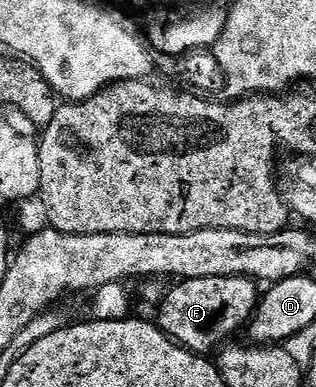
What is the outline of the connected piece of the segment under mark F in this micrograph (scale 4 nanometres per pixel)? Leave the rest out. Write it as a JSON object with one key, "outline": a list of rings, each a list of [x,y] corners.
{"outline":[[[249,276],[192,278],[191,280],[178,280],[175,285],[171,292],[169,289],[163,295],[160,303],[157,305],[158,317],[156,317],[156,323],[175,344],[186,348],[190,352],[197,352],[199,354],[210,354],[210,351],[213,353],[219,346],[225,345],[233,337],[230,335],[242,323],[243,327],[253,317],[260,299],[259,285],[251,280]]]}

